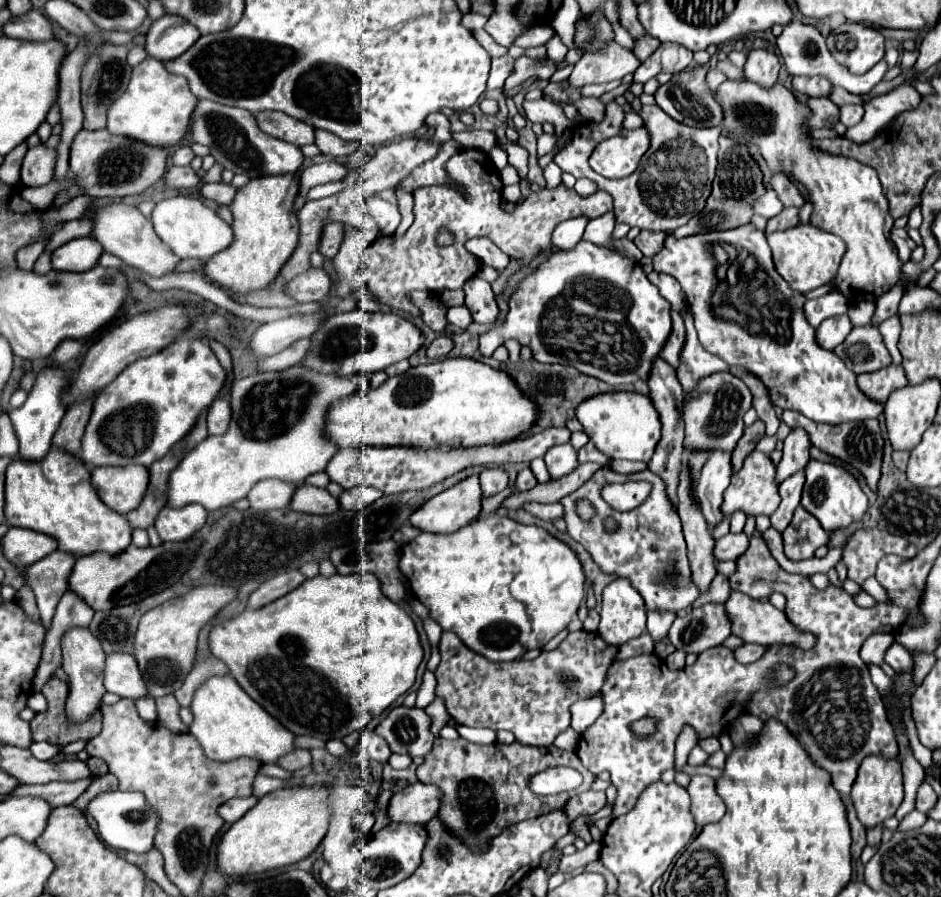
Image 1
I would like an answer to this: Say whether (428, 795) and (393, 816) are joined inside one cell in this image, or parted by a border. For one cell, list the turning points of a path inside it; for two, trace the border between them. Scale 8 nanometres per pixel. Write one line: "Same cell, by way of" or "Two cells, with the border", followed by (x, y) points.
Same cell, by way of (410, 804)

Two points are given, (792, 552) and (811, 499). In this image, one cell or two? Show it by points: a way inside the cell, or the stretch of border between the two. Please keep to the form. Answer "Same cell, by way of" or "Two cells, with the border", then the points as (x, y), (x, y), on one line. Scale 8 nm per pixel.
Two cells, with the border (801, 505), (810, 514), (812, 514), (812, 516), (816, 518), (818, 522), (820, 522), (822, 528), (824, 528), (824, 530), (829, 533)

